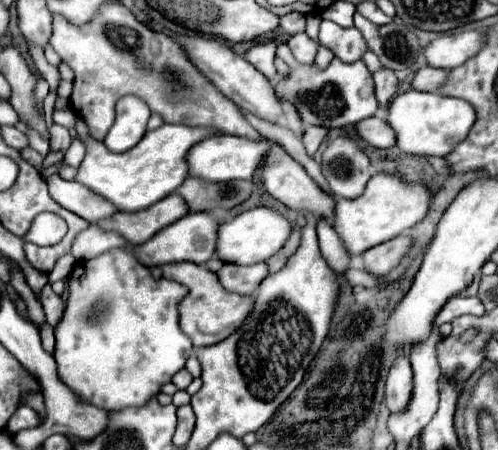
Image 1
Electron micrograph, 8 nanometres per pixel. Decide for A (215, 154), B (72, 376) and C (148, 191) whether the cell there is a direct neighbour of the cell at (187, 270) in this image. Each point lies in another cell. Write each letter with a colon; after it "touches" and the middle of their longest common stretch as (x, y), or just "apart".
A: apart
B: touches (177, 308)
C: apart

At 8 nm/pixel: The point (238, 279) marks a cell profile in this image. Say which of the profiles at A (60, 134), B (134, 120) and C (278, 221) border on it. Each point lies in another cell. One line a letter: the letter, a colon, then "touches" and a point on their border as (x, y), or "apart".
A: apart
B: apart
C: touches (243, 264)

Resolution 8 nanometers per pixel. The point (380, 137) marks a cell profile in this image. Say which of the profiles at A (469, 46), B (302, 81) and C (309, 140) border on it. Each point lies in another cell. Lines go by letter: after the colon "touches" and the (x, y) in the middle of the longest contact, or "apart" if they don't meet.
A: apart
B: touches (364, 119)
C: apart

